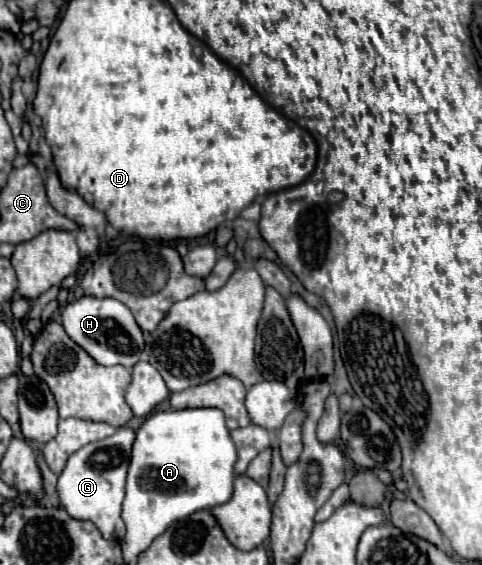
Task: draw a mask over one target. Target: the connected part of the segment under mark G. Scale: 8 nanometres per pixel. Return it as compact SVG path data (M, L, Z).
M122 426L112 436L86 444L84 448L80 448L68 458L68 464L58 478L60 504L66 508L66 512L72 518L94 522L106 540L110 538L122 540L126 532L120 512L122 512L126 472L130 464L130 450L132 450L134 438L136 438L136 432L128 426Z

